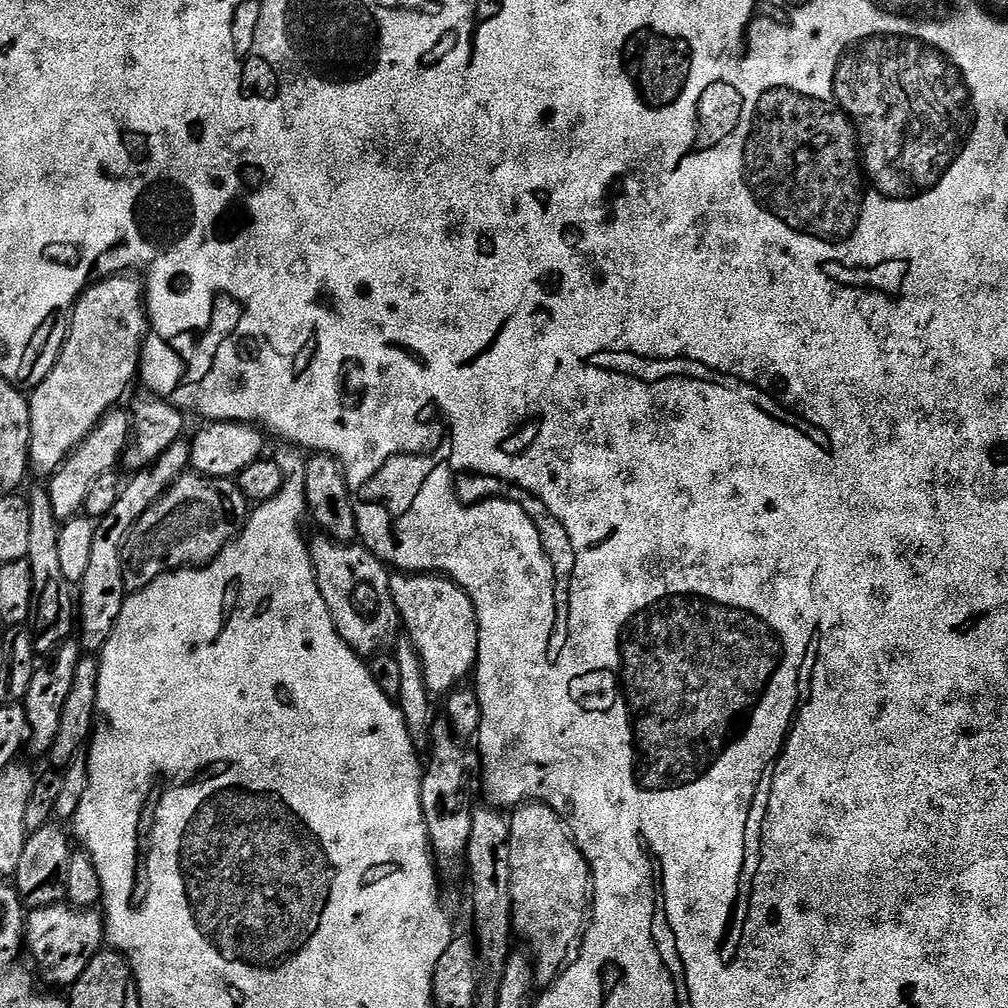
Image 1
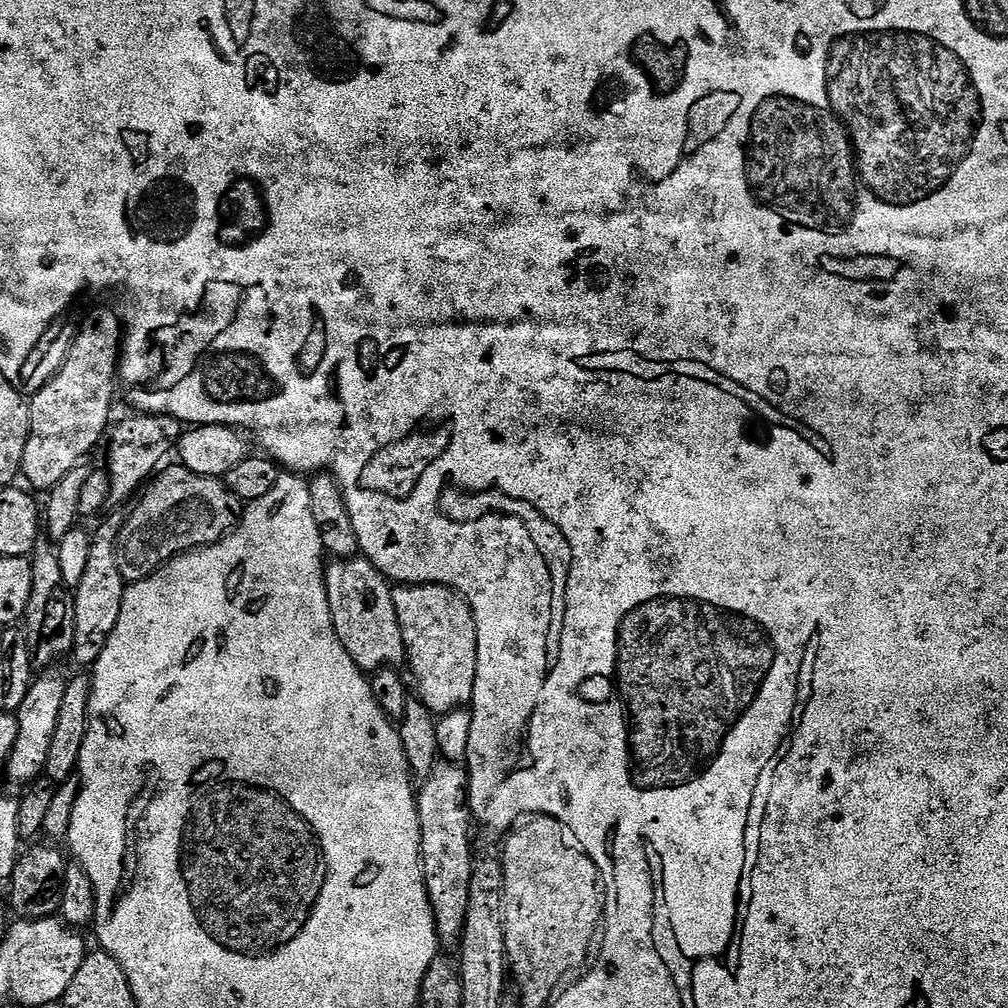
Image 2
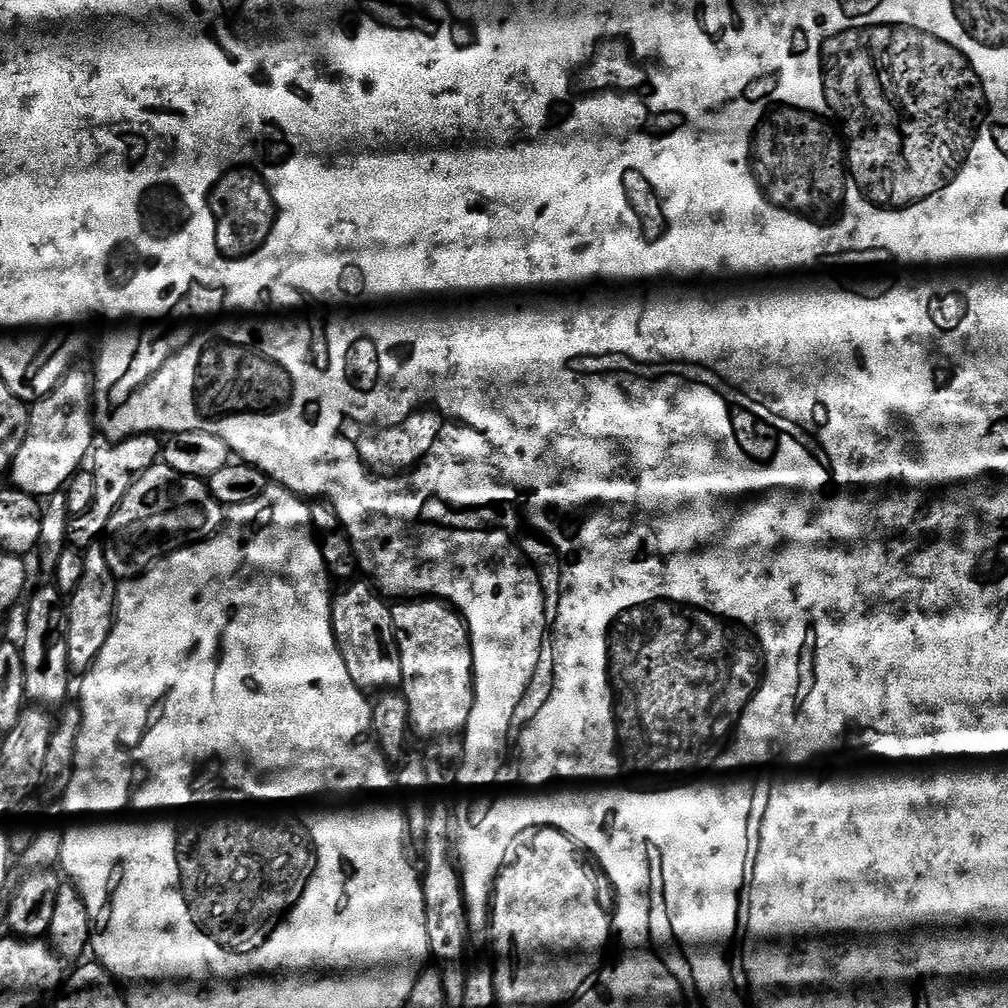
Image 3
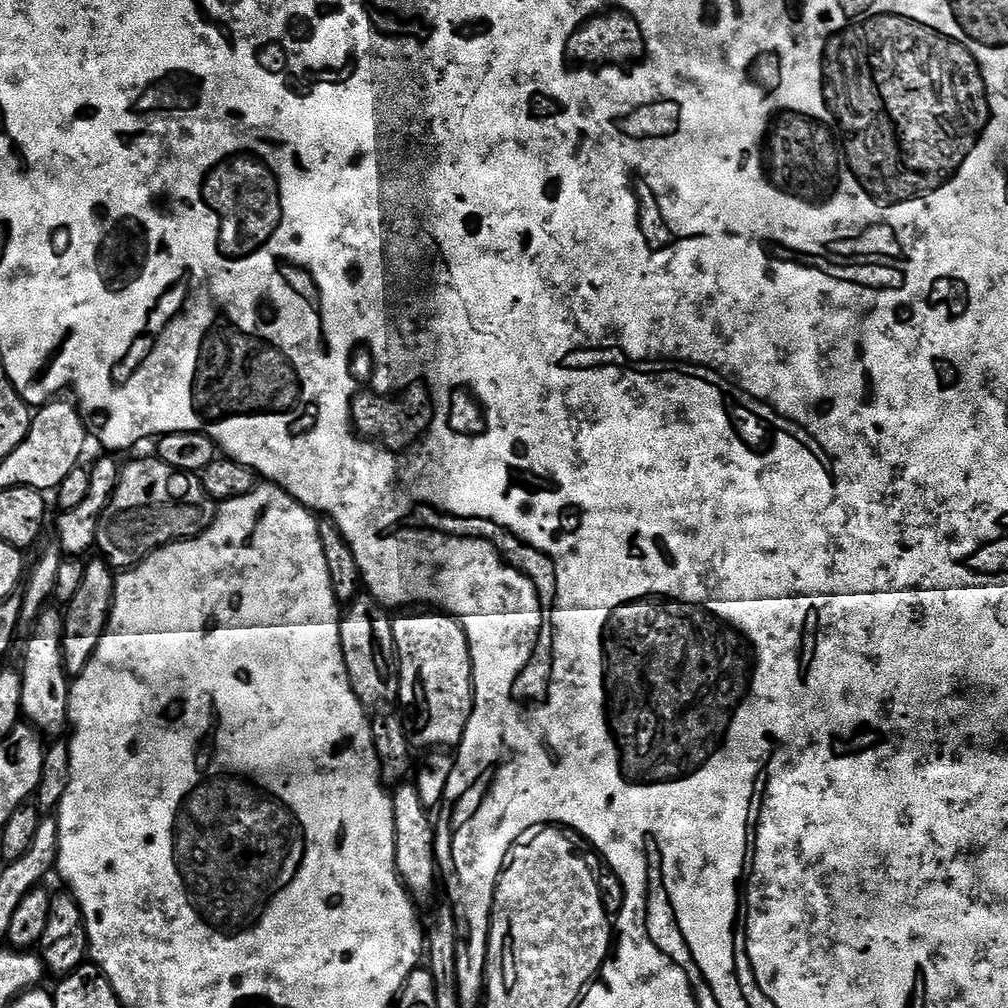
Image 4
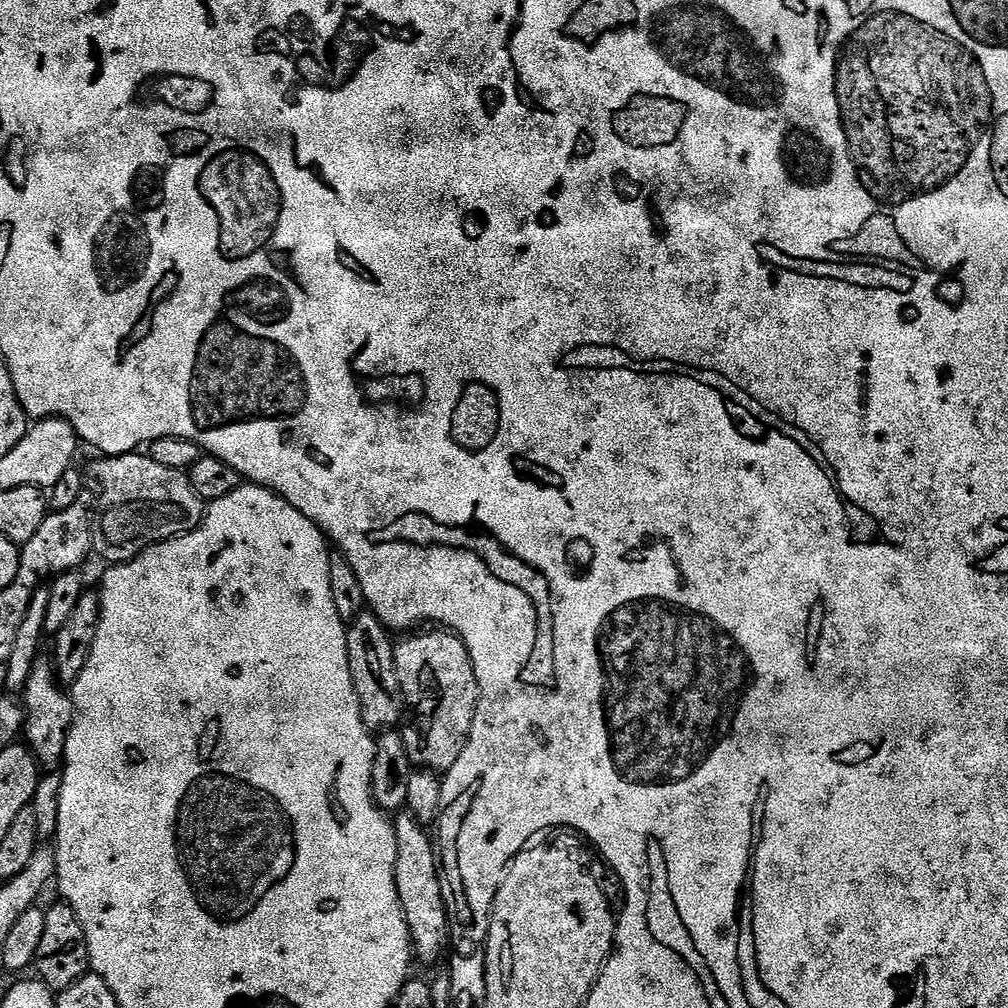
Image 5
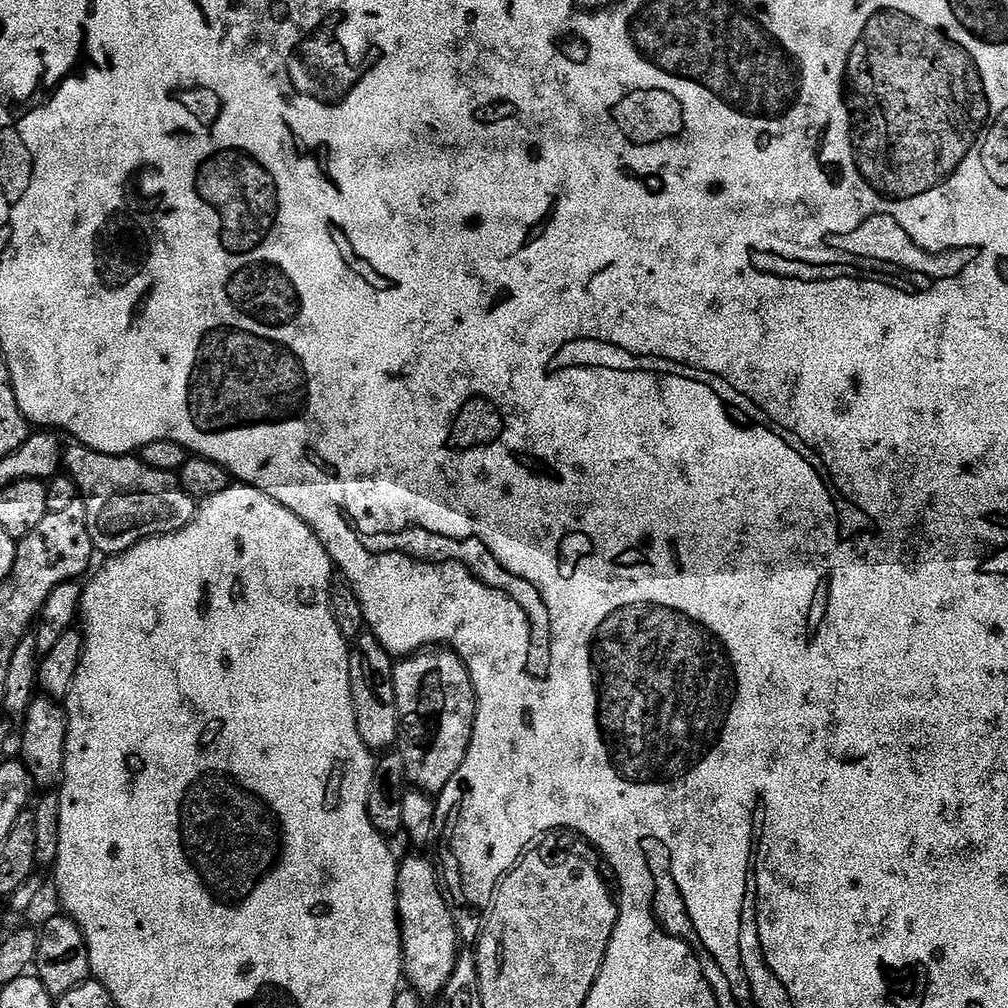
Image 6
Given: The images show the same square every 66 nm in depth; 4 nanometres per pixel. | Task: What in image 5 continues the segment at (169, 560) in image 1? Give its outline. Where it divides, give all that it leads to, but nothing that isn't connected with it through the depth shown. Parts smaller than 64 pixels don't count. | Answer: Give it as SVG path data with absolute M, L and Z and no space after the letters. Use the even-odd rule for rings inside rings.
M135 451L127 456L100 458L92 472L100 483L100 512L98 508L98 523L92 534L92 546L95 555L108 560L109 565L126 564L135 556L141 556L147 548L153 548L164 540L172 540L175 536L185 536L204 523L206 504L198 498L198 494L194 494L194 486L188 481L187 471L179 472L170 470L170 466L158 466L151 456Z

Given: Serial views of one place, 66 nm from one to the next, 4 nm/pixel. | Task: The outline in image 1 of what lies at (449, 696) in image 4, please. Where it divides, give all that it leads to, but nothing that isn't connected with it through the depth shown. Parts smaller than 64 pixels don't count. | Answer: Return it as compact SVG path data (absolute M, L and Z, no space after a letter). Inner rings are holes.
M397 571L390 579L390 590L394 598L394 606L400 615L400 623L406 633L406 639L414 646L418 658L422 662L424 681L432 694L447 694L453 688L459 688L464 680L473 675L478 654L478 622L476 611L470 598L453 580L439 574L413 574Z

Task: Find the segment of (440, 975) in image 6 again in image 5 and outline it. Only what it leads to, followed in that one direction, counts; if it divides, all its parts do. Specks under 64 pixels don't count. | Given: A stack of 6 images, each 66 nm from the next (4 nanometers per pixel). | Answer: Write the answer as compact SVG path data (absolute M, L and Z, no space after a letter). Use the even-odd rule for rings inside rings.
M405 810L395 817L396 830L396 885L398 898L412 935L414 952L426 963L432 964L444 952L444 943L449 943L448 909L444 907L442 894L441 865L433 837L425 825L417 822L411 812Z

